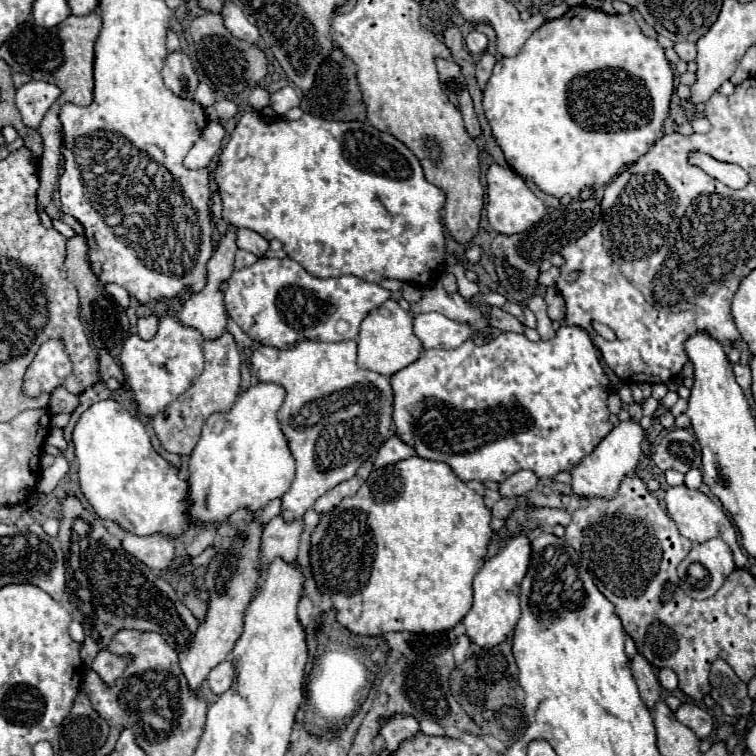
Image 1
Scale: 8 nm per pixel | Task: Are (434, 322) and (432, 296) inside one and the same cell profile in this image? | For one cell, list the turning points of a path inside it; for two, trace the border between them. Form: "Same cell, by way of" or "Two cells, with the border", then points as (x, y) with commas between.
Two cells, with the border (413, 316), (430, 312), (442, 313), (445, 317), (449, 317), (449, 319), (469, 323), (469, 325), (476, 329), (477, 333)

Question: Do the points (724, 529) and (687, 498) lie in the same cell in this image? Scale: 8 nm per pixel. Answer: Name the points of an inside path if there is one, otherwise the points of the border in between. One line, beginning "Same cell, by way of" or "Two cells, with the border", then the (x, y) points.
Same cell, by way of (707, 509), (693, 504)

